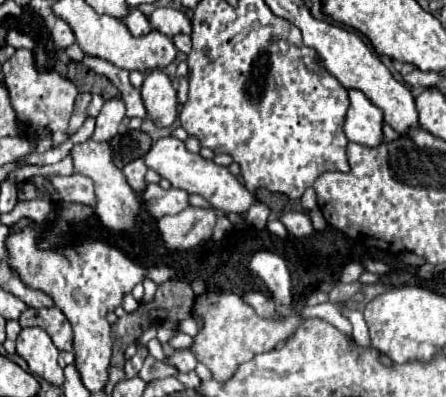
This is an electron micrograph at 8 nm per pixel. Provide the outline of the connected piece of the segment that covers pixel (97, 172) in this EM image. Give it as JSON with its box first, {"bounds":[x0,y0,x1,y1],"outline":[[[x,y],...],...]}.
{"bounds":[71,142,139,232],"outline":[[[83,142],[79,146],[75,146],[71,150],[73,162],[75,162],[75,172],[89,176],[95,182],[95,192],[97,192],[97,208],[95,214],[99,216],[101,224],[111,228],[111,230],[119,230],[119,232],[133,232],[137,226],[137,216],[139,216],[139,198],[135,196],[135,192],[127,186],[125,174],[113,164],[111,160],[111,150],[109,144],[105,142]]]}

